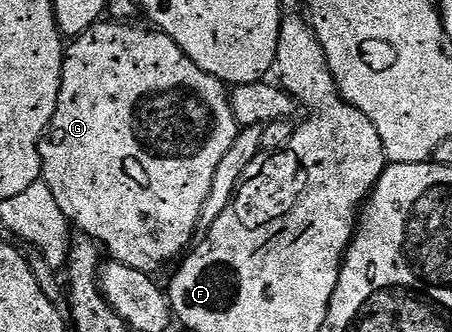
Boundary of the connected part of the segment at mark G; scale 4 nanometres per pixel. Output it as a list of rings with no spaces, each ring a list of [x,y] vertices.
[[[102,19],[87,31],[83,31],[83,35],[72,38],[71,44],[65,51],[61,90],[55,115],[44,137],[37,143],[37,150],[41,156],[41,176],[47,187],[51,187],[51,195],[55,195],[55,203],[59,203],[59,211],[63,211],[63,215],[76,228],[78,225],[81,228],[78,230],[84,236],[90,237],[101,246],[102,250],[107,251],[112,260],[127,267],[135,267],[135,271],[143,271],[150,275],[156,274],[156,269],[163,268],[168,261],[175,260],[177,256],[180,258],[194,244],[201,224],[203,203],[207,203],[211,191],[211,179],[215,179],[215,167],[223,163],[223,155],[231,151],[231,143],[235,143],[239,132],[229,102],[230,90],[225,82],[200,69],[167,34],[160,31],[152,32],[136,29],[133,23]]]

